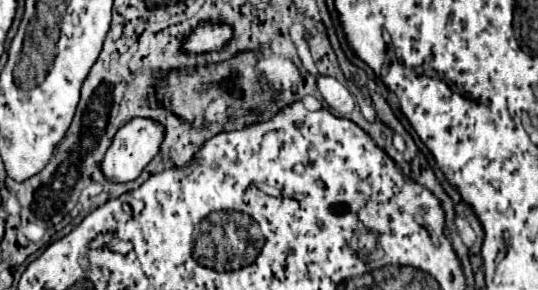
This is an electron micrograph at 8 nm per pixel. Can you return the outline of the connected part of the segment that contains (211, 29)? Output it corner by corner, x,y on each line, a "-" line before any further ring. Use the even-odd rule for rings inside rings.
203,21
199,23
183,41
181,53
201,55
211,51
221,51
233,39
233,27
223,21

